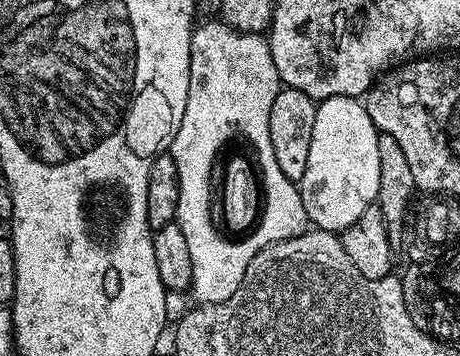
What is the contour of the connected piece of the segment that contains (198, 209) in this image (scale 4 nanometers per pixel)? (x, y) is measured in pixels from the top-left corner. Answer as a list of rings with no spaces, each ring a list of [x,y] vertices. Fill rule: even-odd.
[[[221,20],[221,28],[225,28],[225,29],[224,30],[207,30],[205,27],[203,27],[203,38],[191,38],[191,59],[195,62],[195,102],[190,102],[188,98],[185,100],[185,116],[183,117],[183,122],[177,128],[177,132],[175,133],[175,139],[171,141],[170,147],[169,147],[169,154],[171,153],[171,158],[173,161],[175,161],[175,182],[177,185],[179,185],[179,195],[177,195],[175,198],[175,214],[173,214],[173,221],[177,223],[177,225],[181,228],[181,232],[185,236],[186,244],[189,247],[189,256],[193,260],[193,280],[191,281],[191,289],[189,291],[189,294],[190,294],[190,297],[191,296],[195,297],[196,299],[194,301],[199,304],[214,304],[217,302],[222,302],[223,299],[227,298],[231,293],[233,293],[234,290],[237,289],[237,287],[239,287],[240,280],[245,276],[245,268],[249,268],[249,264],[253,260],[253,256],[257,256],[257,252],[261,252],[267,246],[272,246],[274,242],[280,242],[281,240],[289,240],[290,238],[296,238],[296,236],[298,236],[299,234],[306,234],[309,229],[307,213],[305,212],[305,204],[301,204],[301,196],[299,195],[299,187],[298,185],[296,185],[296,183],[291,182],[289,180],[289,176],[285,176],[285,172],[281,172],[281,168],[277,164],[277,156],[273,156],[273,140],[269,136],[269,108],[273,108],[273,100],[277,100],[277,96],[279,95],[279,91],[281,89],[281,83],[279,81],[279,73],[277,72],[277,68],[273,64],[273,56],[271,55],[270,41],[265,40],[263,34],[246,34],[245,32],[241,32],[240,30],[234,30],[232,26],[227,26],[222,20]],[[234,130],[236,130],[236,132],[239,133],[241,137],[247,138],[246,145],[250,147],[250,149],[254,150],[255,159],[259,161],[259,170],[263,173],[263,199],[261,202],[261,205],[263,207],[263,217],[259,219],[259,225],[256,226],[254,230],[242,235],[242,237],[240,237],[238,240],[227,240],[231,242],[223,242],[224,235],[221,233],[220,227],[216,225],[216,223],[215,223],[215,226],[216,226],[215,227],[214,224],[211,223],[210,216],[206,214],[207,197],[209,197],[210,194],[212,197],[212,194],[213,194],[213,170],[211,174],[211,165],[214,164],[215,157],[217,157],[219,154],[219,149],[221,149],[222,146],[226,144],[227,137],[229,137],[230,134],[234,132]]]

